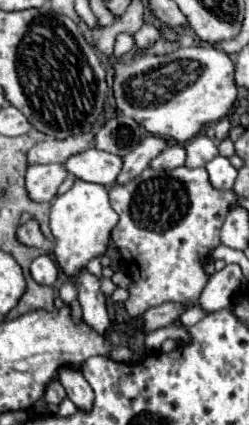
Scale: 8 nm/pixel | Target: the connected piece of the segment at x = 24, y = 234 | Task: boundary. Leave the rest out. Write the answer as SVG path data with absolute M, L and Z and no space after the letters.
M28 220L22 228L18 228L16 238L20 244L24 244L28 248L42 248L44 246L44 236L42 236L36 220Z

